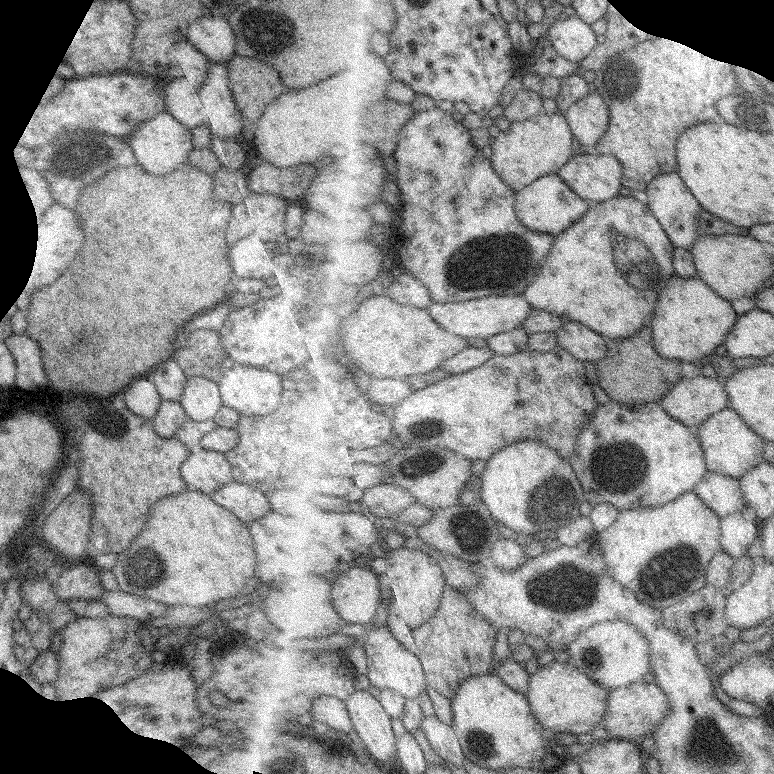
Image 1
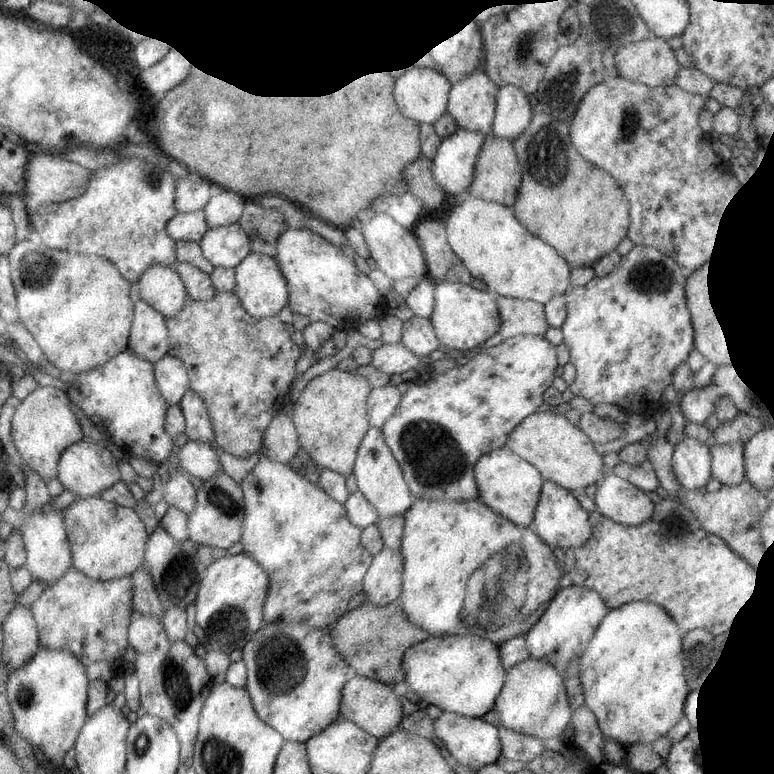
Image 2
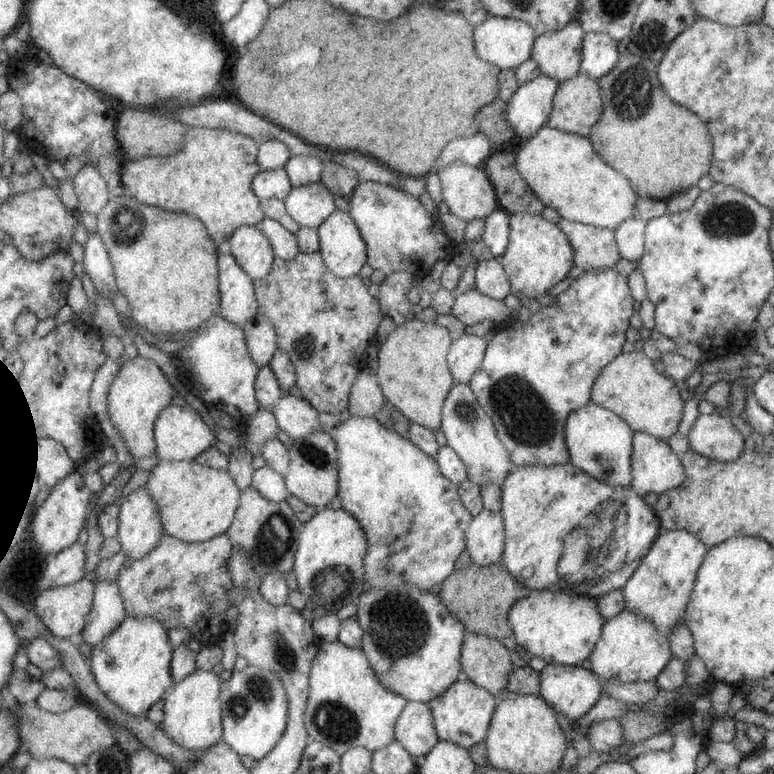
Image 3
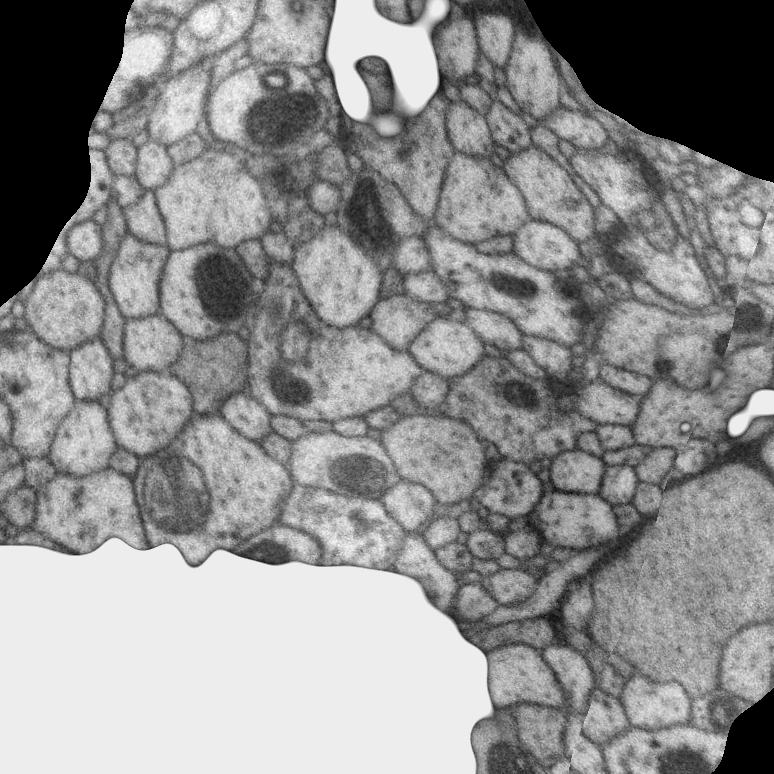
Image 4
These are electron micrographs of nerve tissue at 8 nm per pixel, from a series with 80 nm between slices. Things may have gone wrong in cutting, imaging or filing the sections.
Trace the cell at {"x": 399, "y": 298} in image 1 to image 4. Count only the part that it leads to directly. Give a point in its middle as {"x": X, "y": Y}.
{"x": 410, "y": 504}

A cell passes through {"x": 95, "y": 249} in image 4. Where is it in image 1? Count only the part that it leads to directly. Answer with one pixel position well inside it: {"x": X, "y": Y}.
{"x": 764, "y": 489}

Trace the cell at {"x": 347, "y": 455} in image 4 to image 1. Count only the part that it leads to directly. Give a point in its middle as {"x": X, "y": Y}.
{"x": 484, "y": 318}

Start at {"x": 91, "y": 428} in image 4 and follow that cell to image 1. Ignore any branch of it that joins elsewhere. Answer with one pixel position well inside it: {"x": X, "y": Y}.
{"x": 732, "y": 266}

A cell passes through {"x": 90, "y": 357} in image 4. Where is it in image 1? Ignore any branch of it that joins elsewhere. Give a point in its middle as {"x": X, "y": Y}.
{"x": 757, "y": 334}

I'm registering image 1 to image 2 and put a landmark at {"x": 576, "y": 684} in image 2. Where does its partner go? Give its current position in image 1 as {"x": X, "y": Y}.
{"x": 735, "y": 227}

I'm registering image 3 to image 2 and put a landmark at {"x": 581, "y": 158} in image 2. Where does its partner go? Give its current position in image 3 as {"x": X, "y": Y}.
{"x": 665, "y": 94}

